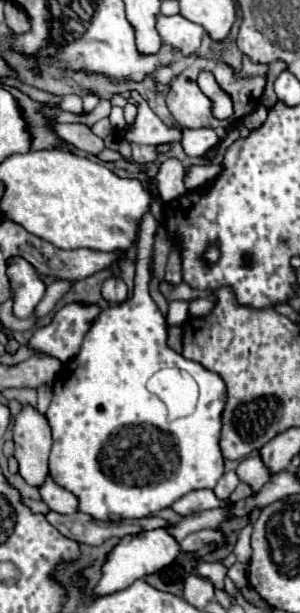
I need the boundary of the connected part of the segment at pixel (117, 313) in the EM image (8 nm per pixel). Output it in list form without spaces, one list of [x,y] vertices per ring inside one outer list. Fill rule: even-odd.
[[[145,214],[141,218],[135,294],[127,302],[109,306],[97,316],[97,322],[89,328],[89,334],[85,334],[81,352],[77,358],[73,358],[73,374],[67,378],[59,376],[53,384],[53,400],[45,414],[53,432],[49,474],[59,486],[77,496],[79,512],[89,514],[97,520],[151,516],[171,506],[191,490],[213,488],[223,476],[223,456],[217,438],[221,430],[221,410],[225,406],[225,384],[217,374],[205,370],[197,362],[183,358],[167,346],[165,318],[149,296],[151,254],[157,226],[159,222],[151,214]],[[163,368],[181,368],[189,372],[199,384],[201,396],[193,414],[169,422],[165,406],[147,390],[147,380]]]

